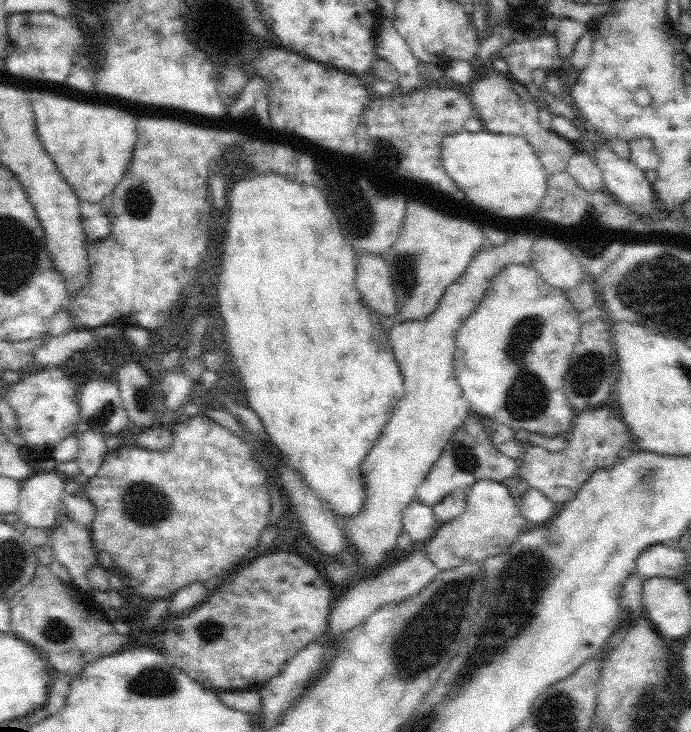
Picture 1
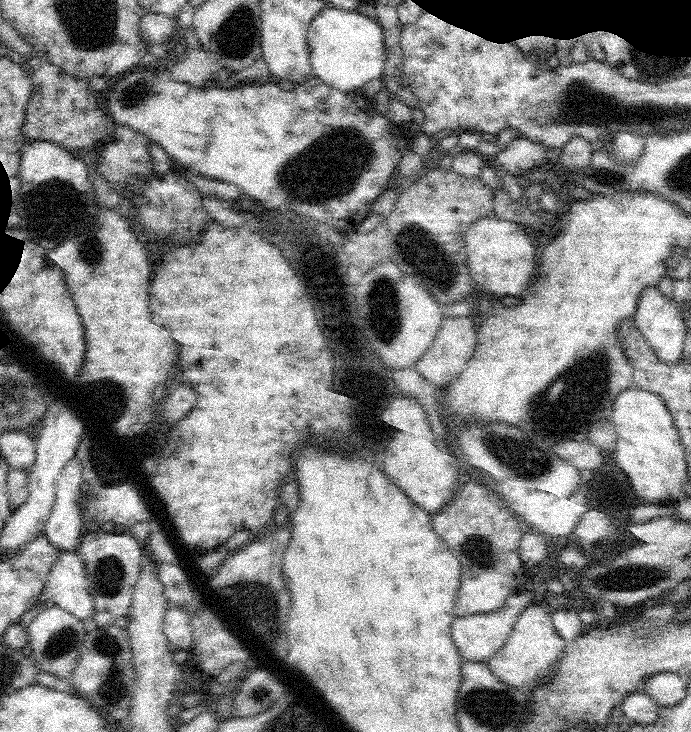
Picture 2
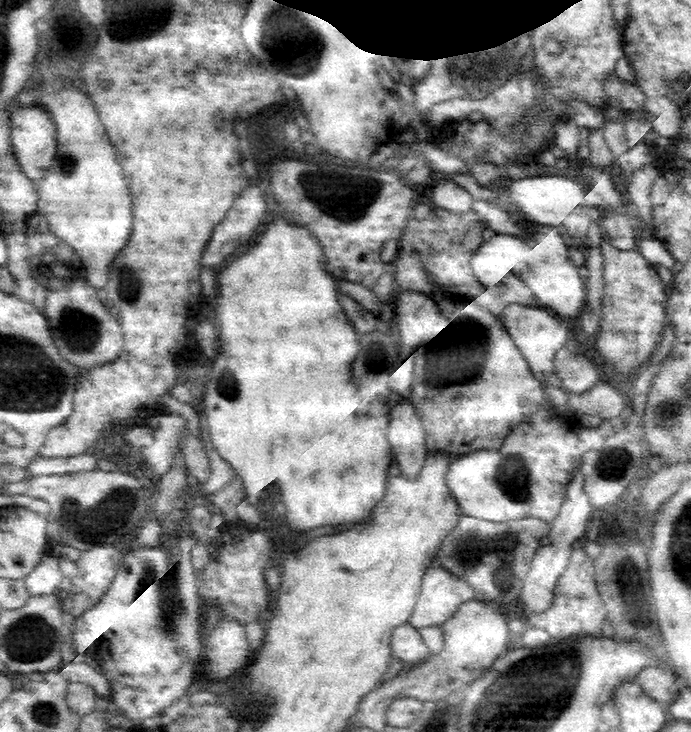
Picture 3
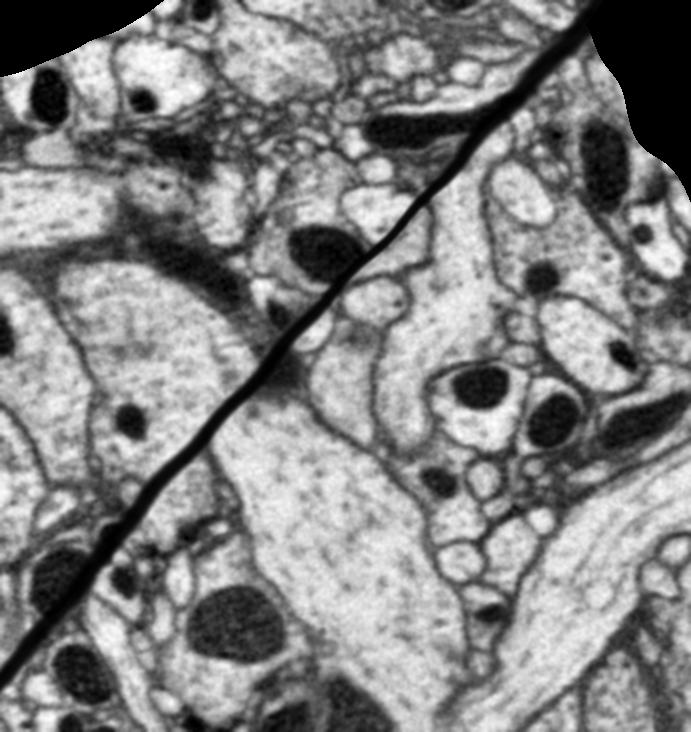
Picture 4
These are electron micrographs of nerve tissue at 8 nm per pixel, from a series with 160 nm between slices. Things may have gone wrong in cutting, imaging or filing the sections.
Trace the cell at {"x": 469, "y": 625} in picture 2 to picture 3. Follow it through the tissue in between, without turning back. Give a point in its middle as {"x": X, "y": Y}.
{"x": 407, "y": 645}

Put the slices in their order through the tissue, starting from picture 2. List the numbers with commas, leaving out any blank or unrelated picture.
2, 4, 1, 3

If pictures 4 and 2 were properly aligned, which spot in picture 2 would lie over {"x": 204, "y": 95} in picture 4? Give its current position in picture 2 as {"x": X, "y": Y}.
{"x": 384, "y": 79}

